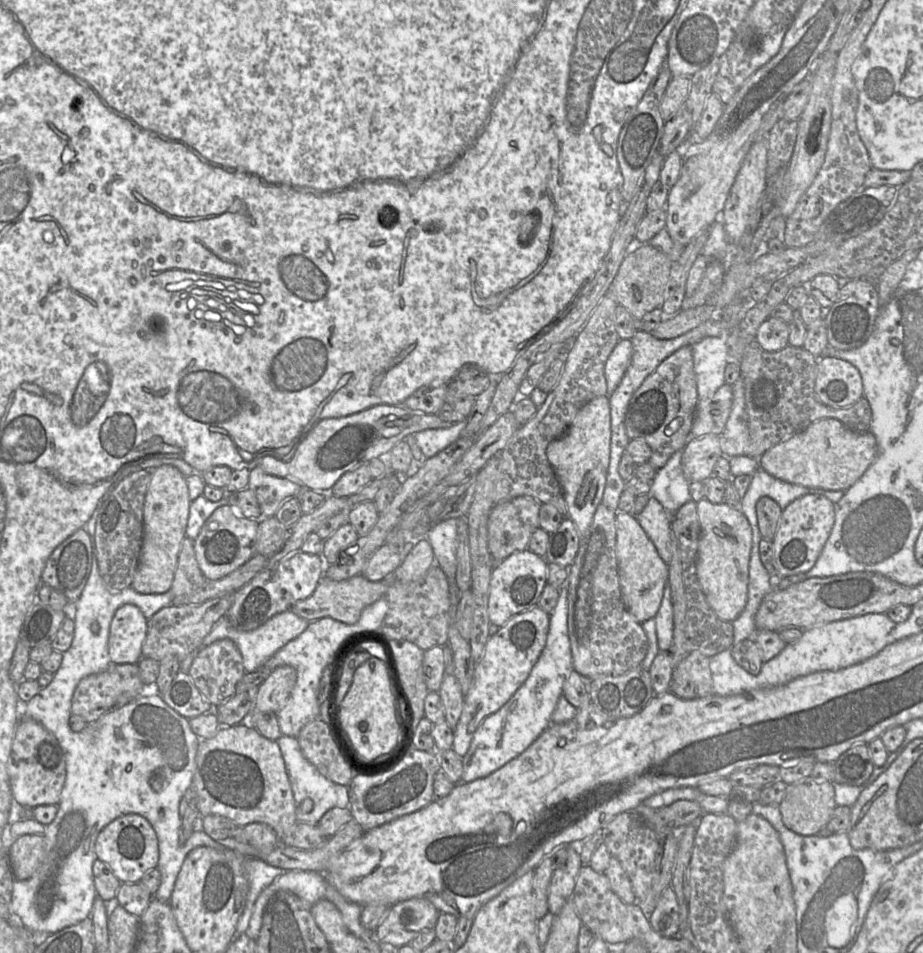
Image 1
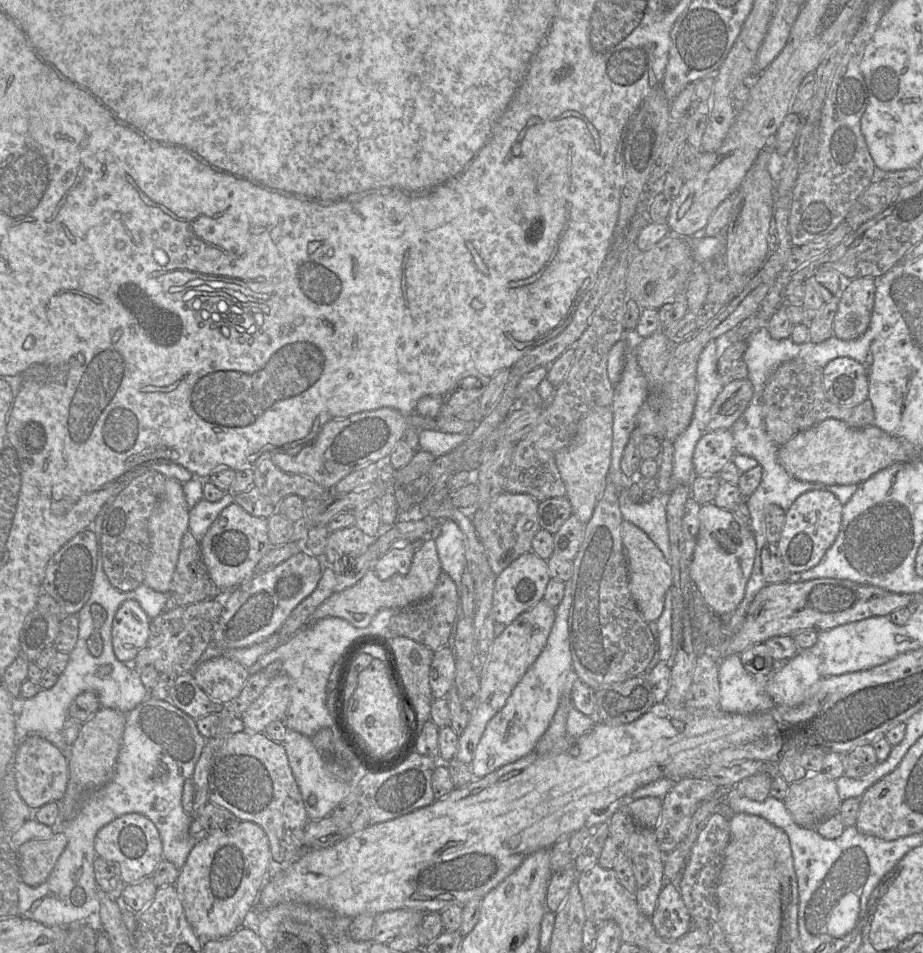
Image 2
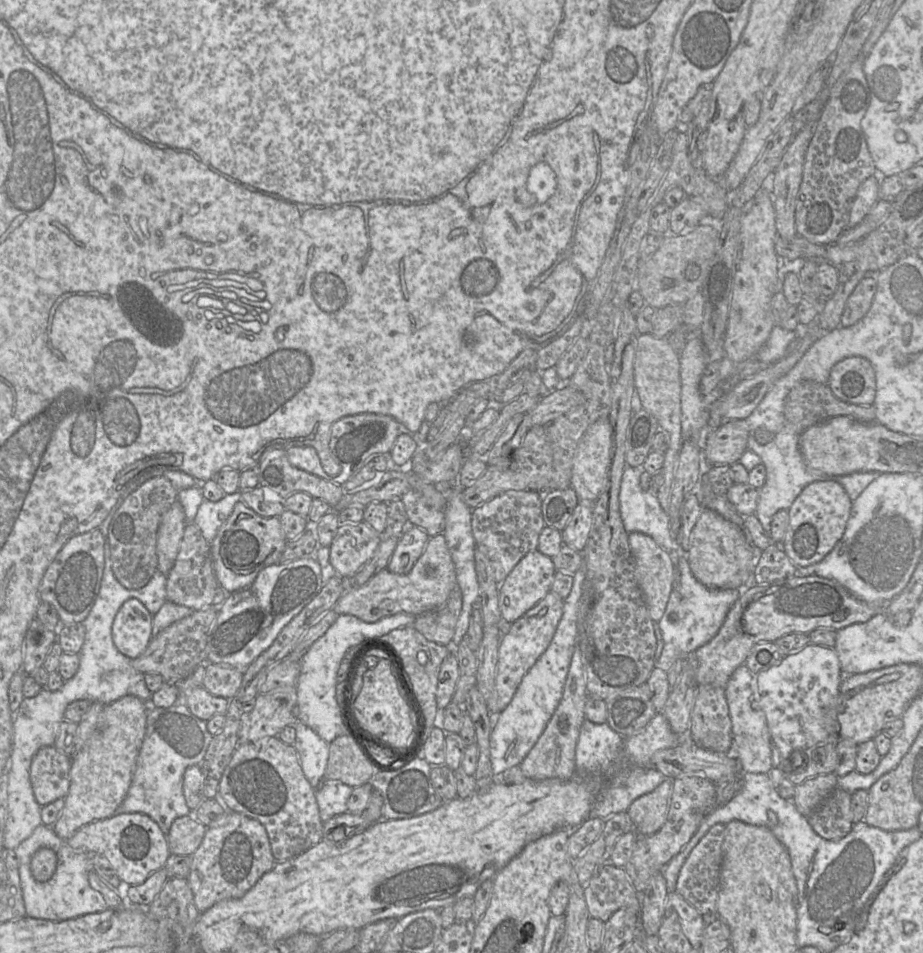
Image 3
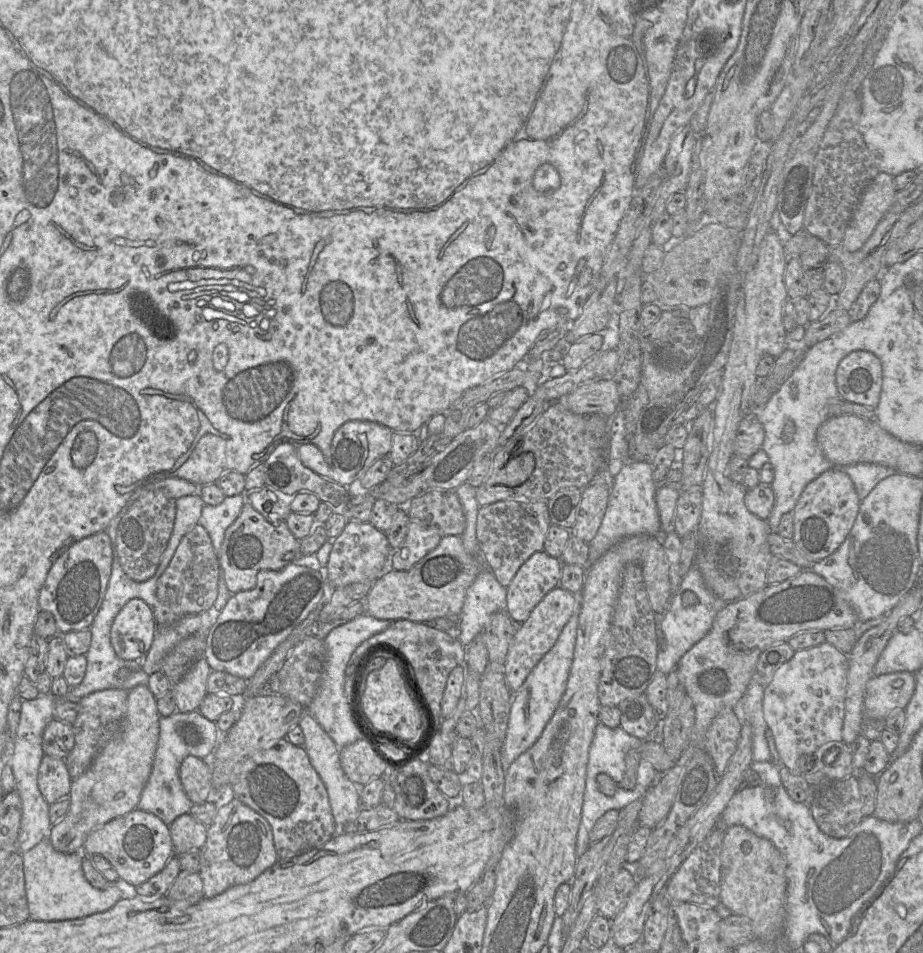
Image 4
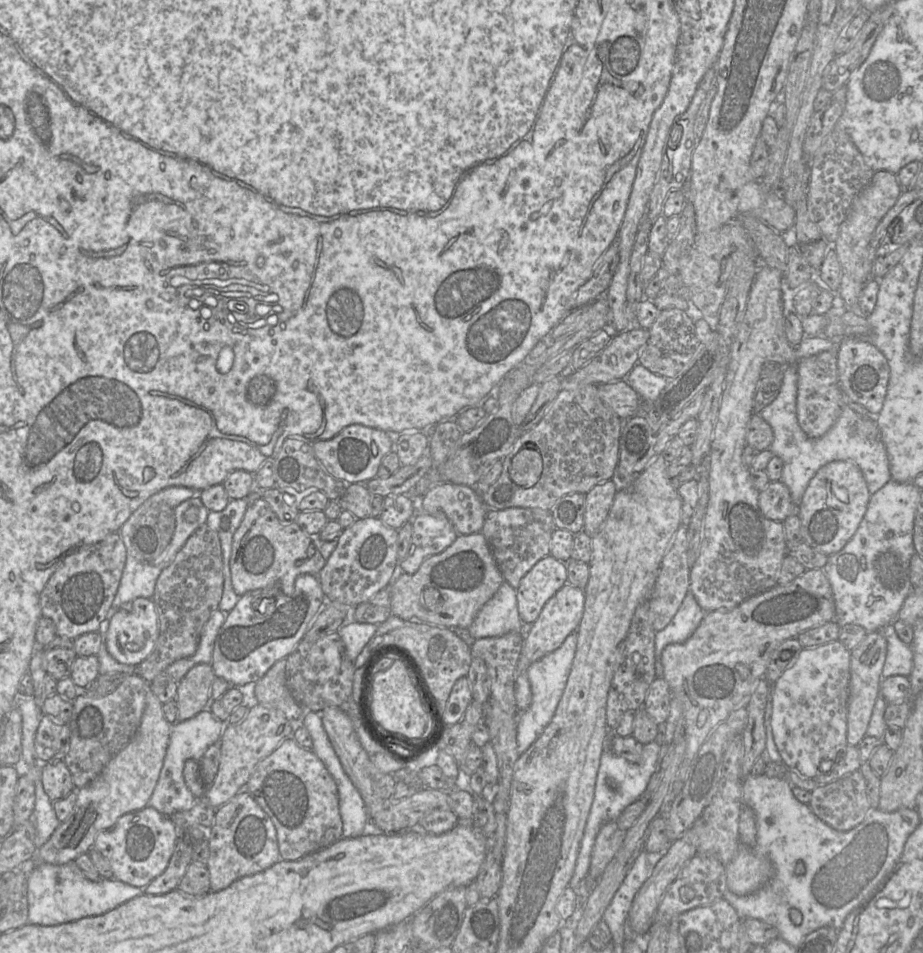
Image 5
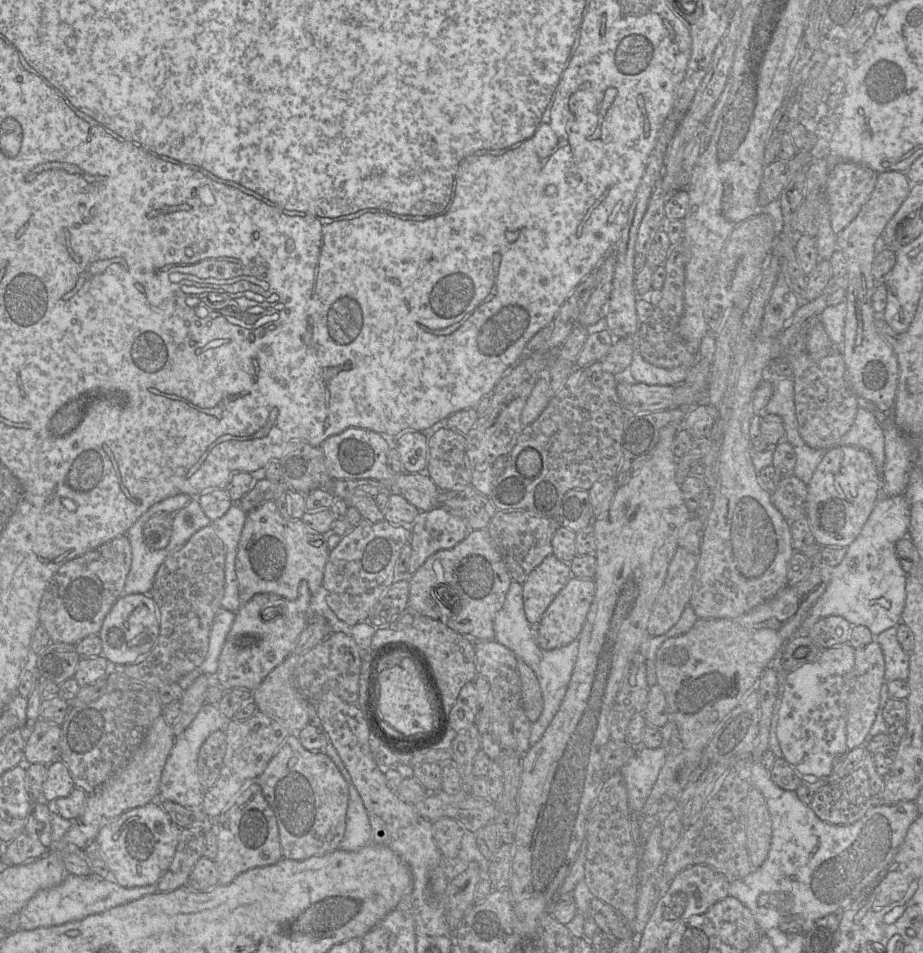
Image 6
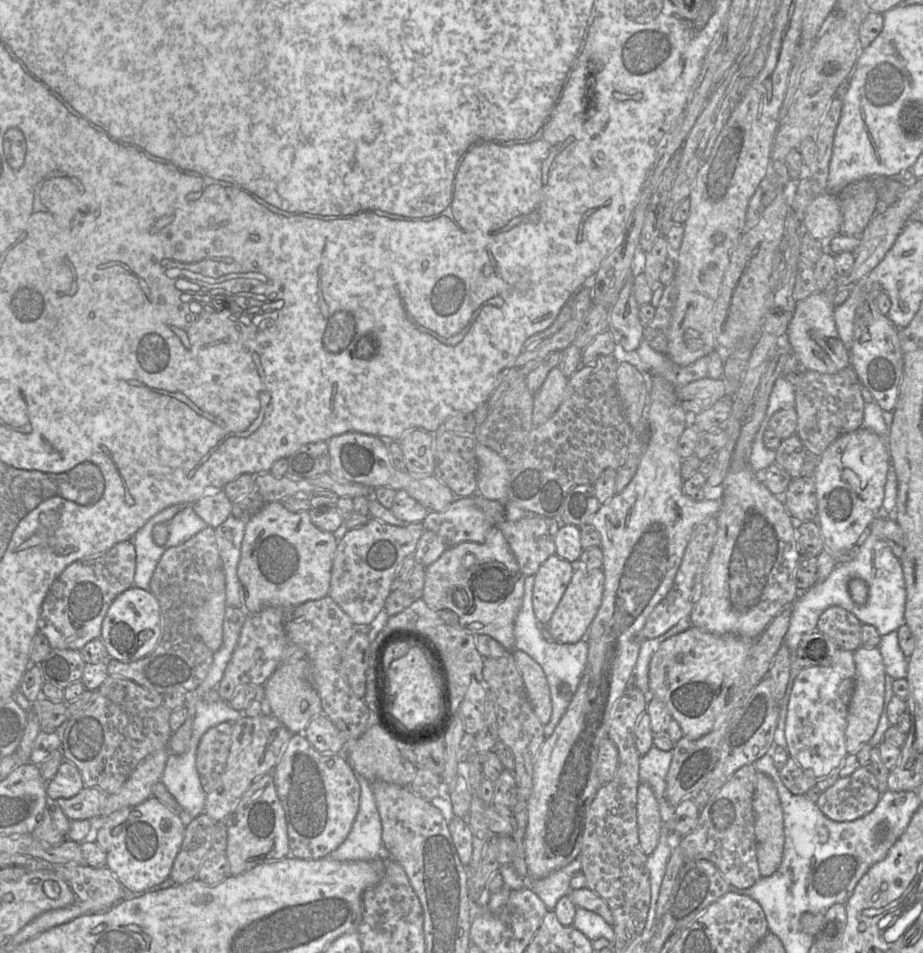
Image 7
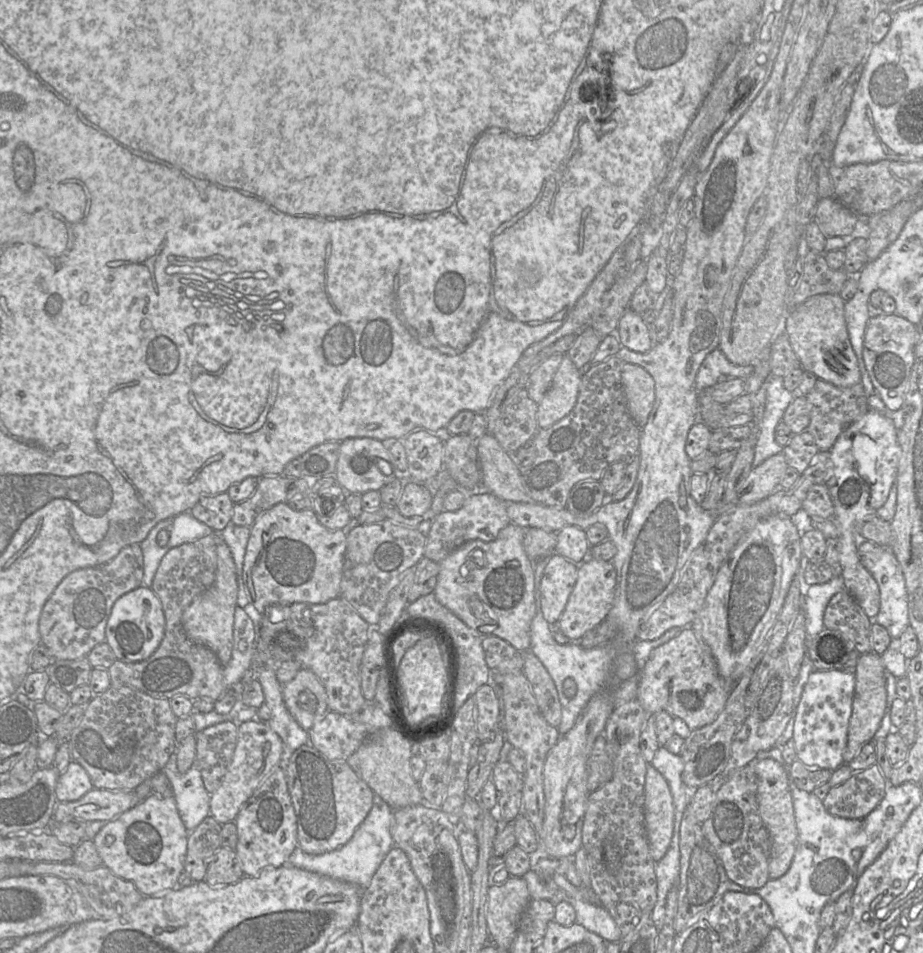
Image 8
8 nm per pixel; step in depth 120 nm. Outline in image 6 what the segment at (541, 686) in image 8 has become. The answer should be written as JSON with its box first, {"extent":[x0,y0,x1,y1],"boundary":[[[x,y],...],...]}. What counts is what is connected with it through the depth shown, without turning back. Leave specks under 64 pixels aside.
{"extent":[517,659,543,723],"boundary":[[[518,659],[517,668],[521,681],[523,709],[527,718],[533,723],[539,718],[543,709],[540,684],[534,671],[523,660]]]}

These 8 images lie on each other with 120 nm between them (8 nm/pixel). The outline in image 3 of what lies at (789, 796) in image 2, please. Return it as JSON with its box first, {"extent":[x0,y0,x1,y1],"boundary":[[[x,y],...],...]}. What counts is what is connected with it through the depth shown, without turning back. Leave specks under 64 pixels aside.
{"extent":[793,773,838,817],"boundary":[[[835,773],[820,774],[796,785],[793,803],[805,817],[809,815],[837,787],[838,777]]]}

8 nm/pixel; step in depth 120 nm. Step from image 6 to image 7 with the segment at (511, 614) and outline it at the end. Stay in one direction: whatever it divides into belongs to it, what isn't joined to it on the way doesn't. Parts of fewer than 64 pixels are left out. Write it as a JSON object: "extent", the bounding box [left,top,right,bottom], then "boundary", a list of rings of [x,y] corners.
{"extent":[514,575,588,738],"boundary":[[[534,575],[525,578],[523,603],[514,623],[515,649],[522,650],[532,657],[542,667],[546,675],[552,702],[551,718],[544,725],[544,735],[547,738],[554,732],[578,687],[587,662],[588,643],[585,638],[568,644],[548,641],[543,638],[533,611],[534,580]]]}

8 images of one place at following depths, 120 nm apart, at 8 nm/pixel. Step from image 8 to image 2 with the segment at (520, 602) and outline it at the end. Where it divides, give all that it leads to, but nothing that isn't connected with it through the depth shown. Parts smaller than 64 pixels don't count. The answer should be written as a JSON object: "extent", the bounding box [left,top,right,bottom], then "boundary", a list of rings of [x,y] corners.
{"extent":[311,539,441,628],"boundary":[[[426,539],[421,548],[415,552],[407,574],[380,580],[375,571],[370,569],[354,586],[333,594],[320,604],[313,612],[311,619],[317,621],[326,617],[338,617],[348,621],[356,628],[366,628],[379,611],[402,609],[428,597],[434,590],[441,573],[436,543],[433,539]]]}

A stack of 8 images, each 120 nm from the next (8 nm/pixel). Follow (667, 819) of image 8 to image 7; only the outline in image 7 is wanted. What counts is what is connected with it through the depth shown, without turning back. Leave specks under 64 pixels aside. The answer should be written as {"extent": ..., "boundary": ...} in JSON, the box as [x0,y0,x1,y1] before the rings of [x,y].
{"extent":[637,783,662,856],"boundary":[[[640,783],[638,787],[637,826],[641,849],[648,856],[659,843],[662,821],[658,801],[646,783]]]}

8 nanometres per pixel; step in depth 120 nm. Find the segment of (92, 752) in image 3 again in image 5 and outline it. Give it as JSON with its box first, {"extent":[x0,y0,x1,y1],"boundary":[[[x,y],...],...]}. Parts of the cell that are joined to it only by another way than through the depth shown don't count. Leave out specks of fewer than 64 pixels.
{"extent":[34,683,172,865],"boundary":[[[146,683],[146,707],[133,739],[108,762],[97,779],[76,790],[77,800],[73,813],[66,821],[60,823],[49,840],[37,851],[34,862],[52,865],[73,863],[78,856],[89,853],[90,849],[93,849],[99,832],[112,828],[123,815],[137,812],[149,805],[163,767],[172,725],[164,716],[163,703],[152,692],[150,683]]]}

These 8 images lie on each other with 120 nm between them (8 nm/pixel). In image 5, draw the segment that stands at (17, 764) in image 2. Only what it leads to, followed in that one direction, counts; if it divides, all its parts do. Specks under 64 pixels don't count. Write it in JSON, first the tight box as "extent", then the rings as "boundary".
{"extent":[41,761,75,802],"boundary":[[[63,761],[42,763],[41,781],[52,802],[67,797],[75,789],[71,773]]]}

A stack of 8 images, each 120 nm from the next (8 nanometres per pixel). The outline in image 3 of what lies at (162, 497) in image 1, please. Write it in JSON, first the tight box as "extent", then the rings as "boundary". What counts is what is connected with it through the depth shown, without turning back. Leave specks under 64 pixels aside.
{"extent":[157,500,185,575],"boundary":[[[176,500],[162,517],[157,532],[157,569],[165,575],[168,575],[175,563],[185,526],[183,507]]]}

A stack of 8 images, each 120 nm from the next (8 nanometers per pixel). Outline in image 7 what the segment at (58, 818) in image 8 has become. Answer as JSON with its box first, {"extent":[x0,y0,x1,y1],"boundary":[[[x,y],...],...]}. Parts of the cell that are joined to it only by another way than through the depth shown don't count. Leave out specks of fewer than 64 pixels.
{"extent":[57,787,107,820],"boundary":[[[84,787],[72,798],[59,798],[57,805],[61,808],[67,818],[72,820],[102,820],[101,811],[107,800],[104,792],[98,788]]]}

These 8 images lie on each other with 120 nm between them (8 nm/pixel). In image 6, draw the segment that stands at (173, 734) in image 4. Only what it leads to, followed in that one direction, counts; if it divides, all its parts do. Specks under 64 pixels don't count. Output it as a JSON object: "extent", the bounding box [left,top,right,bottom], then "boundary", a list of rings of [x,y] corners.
{"extent":[158,702,228,810],"boundary":[[[207,702],[203,704],[192,723],[176,737],[174,747],[162,772],[158,799],[175,802],[191,810],[202,809],[205,791],[200,784],[197,771],[200,750],[213,732],[226,728],[228,721],[221,714],[217,705]]]}

